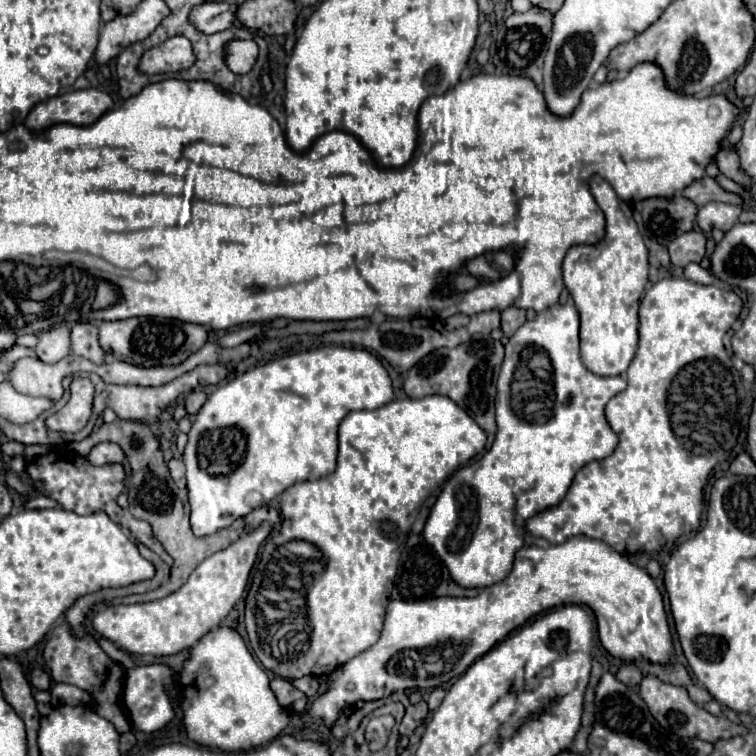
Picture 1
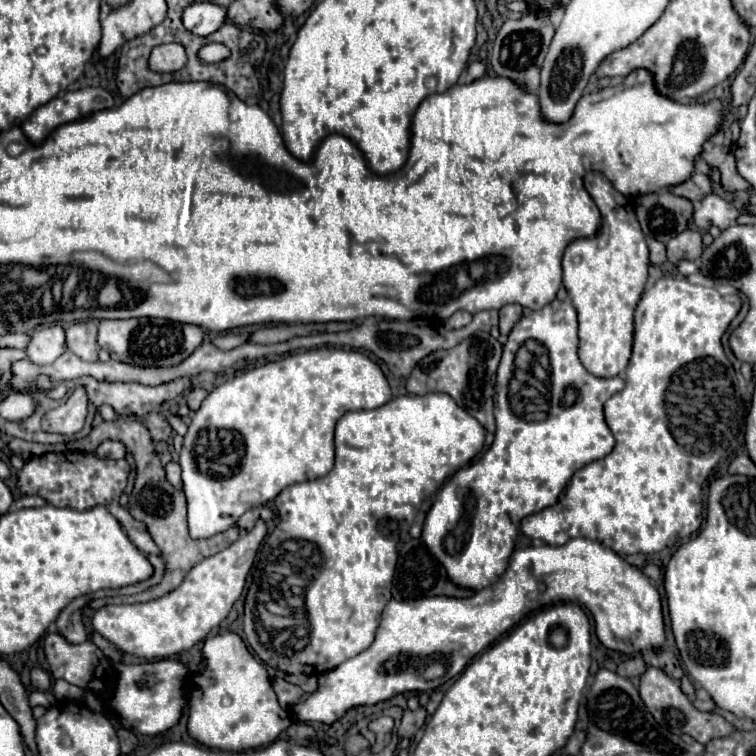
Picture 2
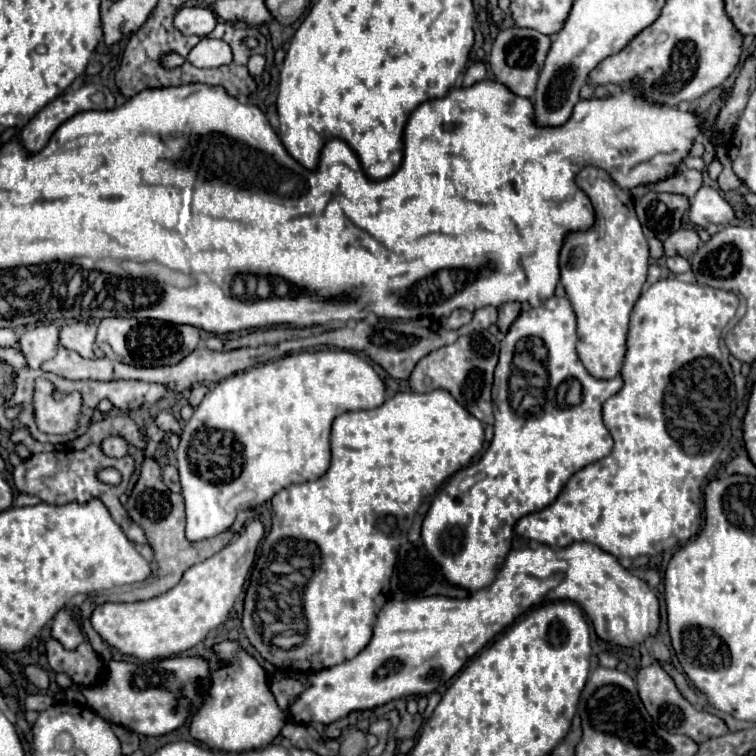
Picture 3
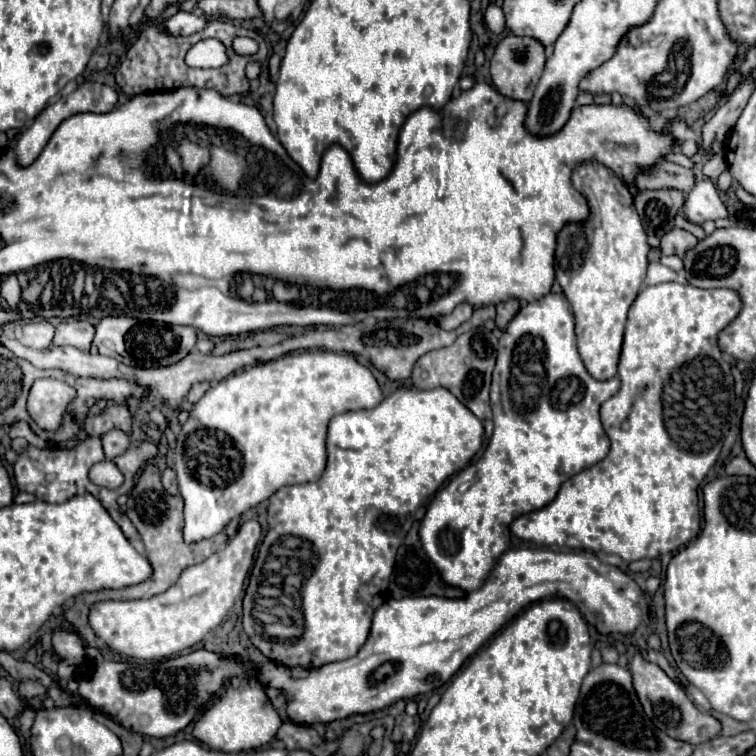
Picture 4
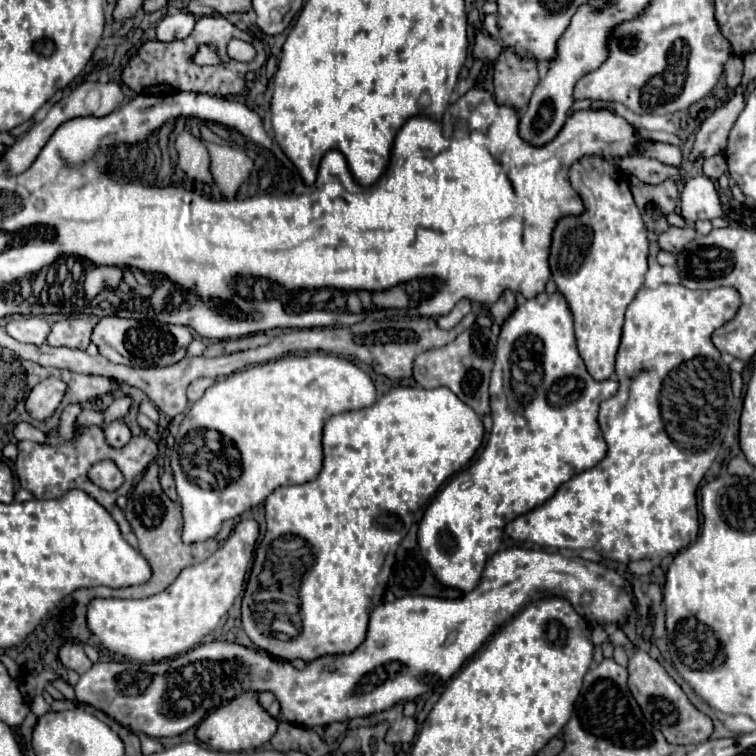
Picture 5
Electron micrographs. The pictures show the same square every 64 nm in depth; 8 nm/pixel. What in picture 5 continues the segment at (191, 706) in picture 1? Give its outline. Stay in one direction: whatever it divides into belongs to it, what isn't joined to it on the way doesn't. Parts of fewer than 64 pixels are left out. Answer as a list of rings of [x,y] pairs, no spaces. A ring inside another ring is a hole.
[[[248,692],[236,696],[230,704],[224,704],[218,710],[214,710],[210,716],[206,716],[198,724],[196,736],[198,740],[206,742],[210,748],[224,750],[224,752],[240,752],[240,750],[254,750],[270,742],[274,732],[276,732],[276,720],[264,708],[260,708],[256,694]]]

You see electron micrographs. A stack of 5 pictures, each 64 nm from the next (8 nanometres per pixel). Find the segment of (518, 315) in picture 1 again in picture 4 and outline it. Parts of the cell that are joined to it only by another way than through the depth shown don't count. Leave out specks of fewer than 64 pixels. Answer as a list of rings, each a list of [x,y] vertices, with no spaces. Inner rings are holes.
[[[510,298],[510,300],[506,300],[506,302],[500,302],[498,306],[496,306],[496,326],[500,328],[500,330],[504,330],[506,328],[506,324],[514,318],[514,314],[518,312],[518,308],[520,308],[520,302],[516,300],[516,298]]]

